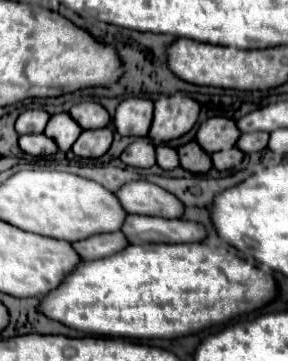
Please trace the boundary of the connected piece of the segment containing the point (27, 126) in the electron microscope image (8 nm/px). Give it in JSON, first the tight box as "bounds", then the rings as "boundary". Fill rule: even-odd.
{"bounds":[17,110,49,136],"boundary":[[[27,110],[23,112],[19,118],[17,118],[17,132],[23,136],[23,134],[41,134],[45,130],[45,124],[49,122],[49,114],[45,110]]]}

